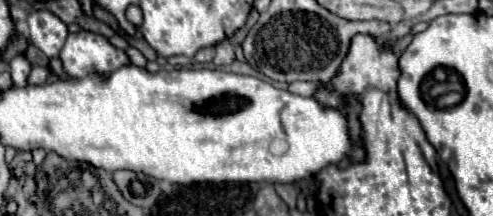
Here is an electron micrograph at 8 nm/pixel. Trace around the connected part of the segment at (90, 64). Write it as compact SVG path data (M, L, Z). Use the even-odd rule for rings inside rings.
M87 30L69 34L59 58L63 60L65 78L85 78L89 72L109 74L119 66L131 64L127 54L111 46L105 36Z

